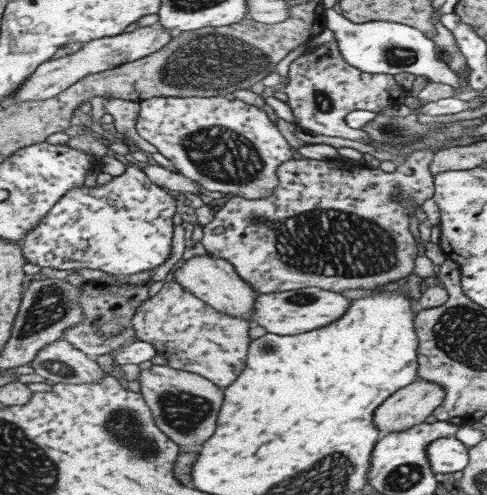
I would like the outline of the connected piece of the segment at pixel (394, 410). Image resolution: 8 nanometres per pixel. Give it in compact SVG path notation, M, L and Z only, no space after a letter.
M415 380L385 399L373 412L373 424L381 436L423 423L441 404L444 391L434 383Z

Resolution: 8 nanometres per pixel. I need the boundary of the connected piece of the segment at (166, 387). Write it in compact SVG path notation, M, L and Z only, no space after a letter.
M149 365L139 369L138 391L151 412L155 426L177 446L203 444L215 428L215 416L221 404L221 389L209 380L169 365Z

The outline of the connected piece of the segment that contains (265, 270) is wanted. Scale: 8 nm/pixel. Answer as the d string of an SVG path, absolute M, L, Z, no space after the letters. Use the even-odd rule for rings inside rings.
M429 148L414 150L405 155L405 162L398 163L393 172L387 173L382 170L370 170L365 166L357 167L354 163L333 159L313 160L313 159L291 159L277 166L277 186L271 190L267 198L255 198L247 200L241 196L233 196L226 203L211 212L210 222L202 225L202 238L199 240L207 253L212 256L227 260L243 282L249 284L254 291L259 294L269 294L269 292L285 292L285 290L297 290L305 287L317 287L326 291L339 293L342 290L363 290L377 289L377 286L397 282L399 278L412 274L414 267L413 260L417 257L415 238L409 231L409 216L413 214L415 206L421 206L427 198L433 196L433 183L431 172L429 172L429 161L433 157L433 152ZM393 198L399 198L399 203Z

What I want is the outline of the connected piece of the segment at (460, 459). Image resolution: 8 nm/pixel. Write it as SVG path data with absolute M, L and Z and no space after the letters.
M454 436L429 442L424 454L433 474L459 472L468 464L468 448Z

